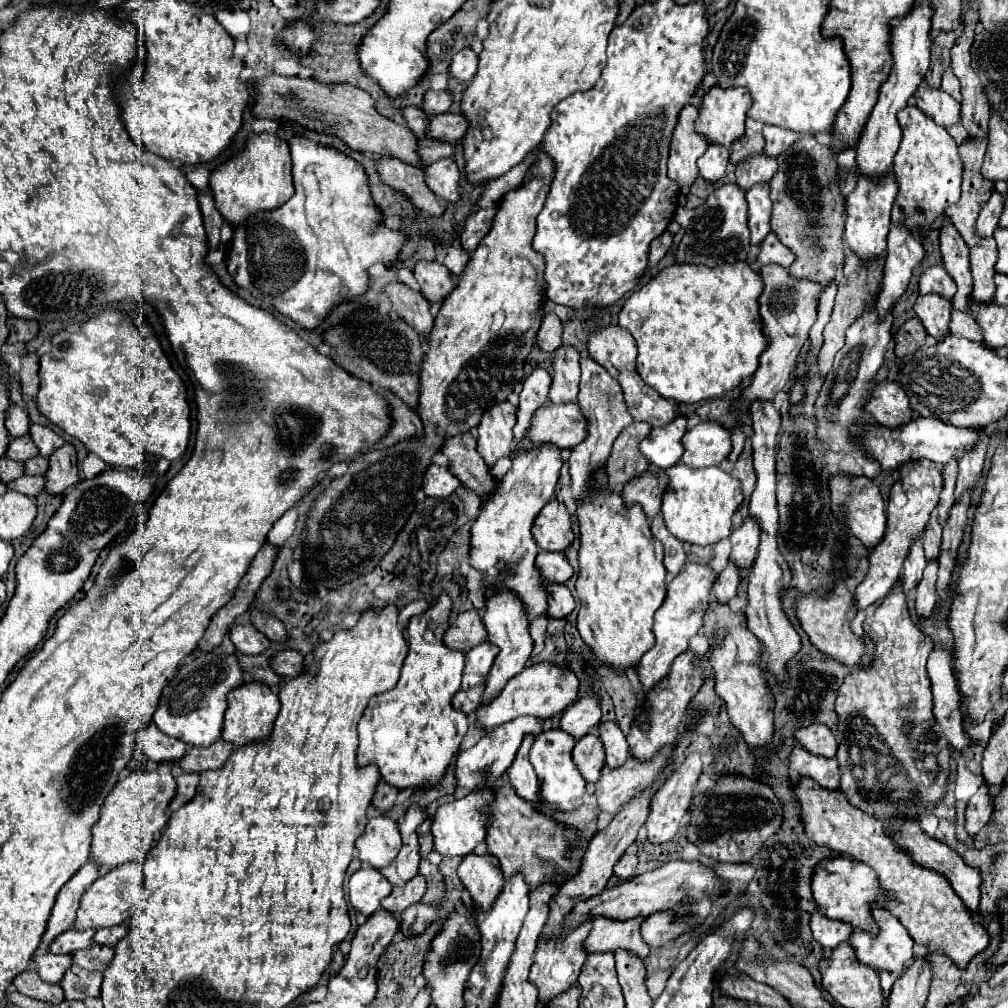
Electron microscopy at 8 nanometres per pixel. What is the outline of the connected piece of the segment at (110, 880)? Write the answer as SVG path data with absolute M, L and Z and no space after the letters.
M127 861L115 869L111 869L109 873L101 875L81 897L81 905L77 909L77 919L73 923L73 927L77 931L85 931L85 929L103 929L103 927L113 927L117 923L123 923L129 915L131 915L131 893L129 887L133 883L141 883L143 881L143 873L141 873L141 863L137 861Z

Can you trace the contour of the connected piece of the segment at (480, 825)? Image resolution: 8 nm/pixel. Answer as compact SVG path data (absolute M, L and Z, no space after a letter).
M483 789L483 791L473 791L465 795L463 799L457 799L453 803L445 803L437 809L431 825L431 833L435 839L435 851L447 857L465 857L473 853L473 849L485 839L487 835L487 823L491 819L489 805L495 801L495 791L493 789Z

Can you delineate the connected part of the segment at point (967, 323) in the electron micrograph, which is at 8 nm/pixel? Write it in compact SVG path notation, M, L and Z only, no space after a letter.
M953 309L949 331L951 331L951 333L959 333L959 335L971 339L971 341L983 343L983 331L981 331L979 323L973 319L971 313L961 313L961 311L955 311L955 309Z

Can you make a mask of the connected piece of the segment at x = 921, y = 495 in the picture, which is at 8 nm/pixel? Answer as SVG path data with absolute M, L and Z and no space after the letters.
M915 461L907 467L901 467L899 475L901 475L901 479L899 479L901 489L891 489L891 495L889 495L887 535L883 537L883 543L879 543L875 549L871 549L869 573L855 589L855 603L859 609L865 609L867 605L871 605L875 601L881 601L897 585L897 581L901 579L903 561L909 555L909 549L915 543L915 539L923 537L927 521L931 519L931 513L939 503L939 493L943 491L943 475L933 465Z

